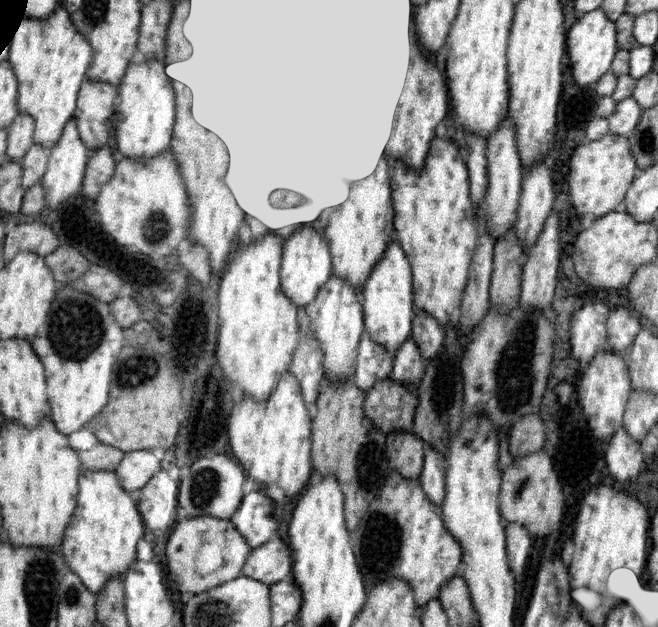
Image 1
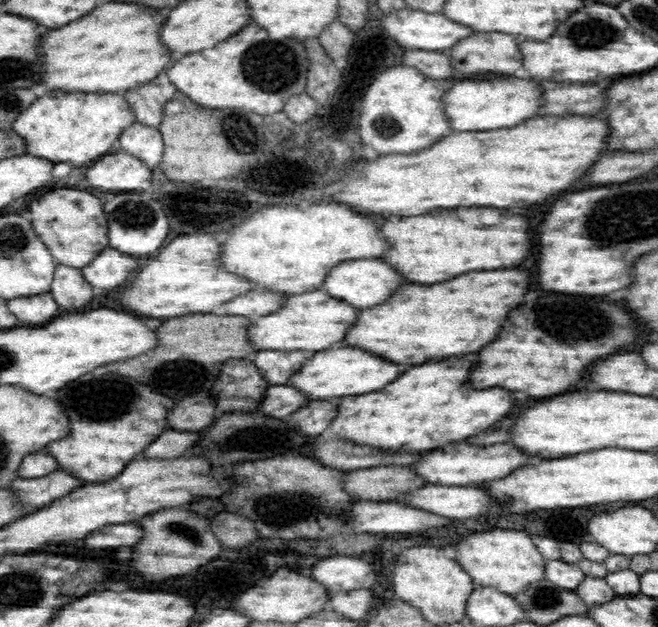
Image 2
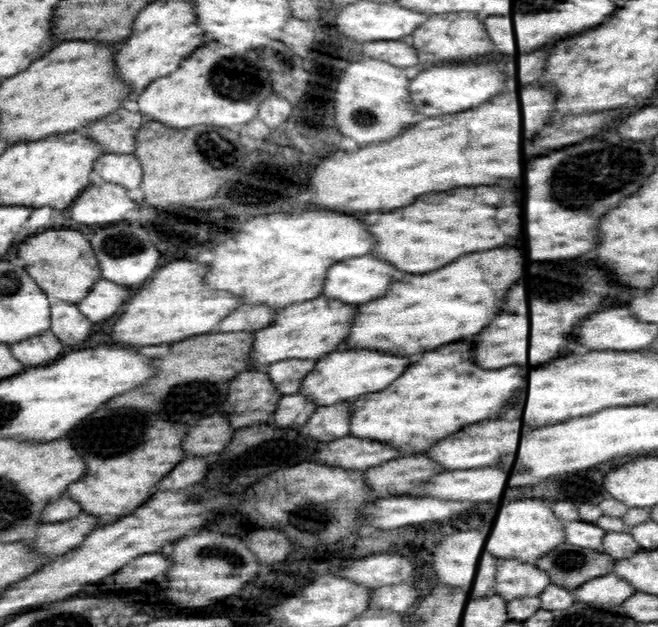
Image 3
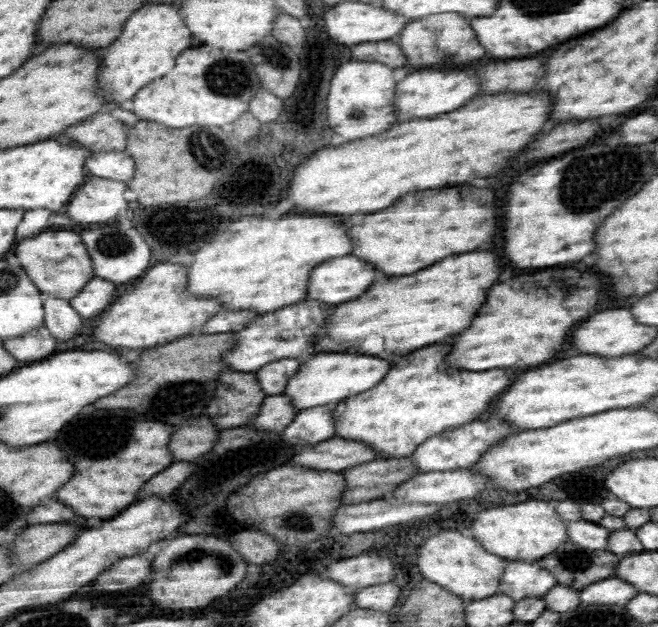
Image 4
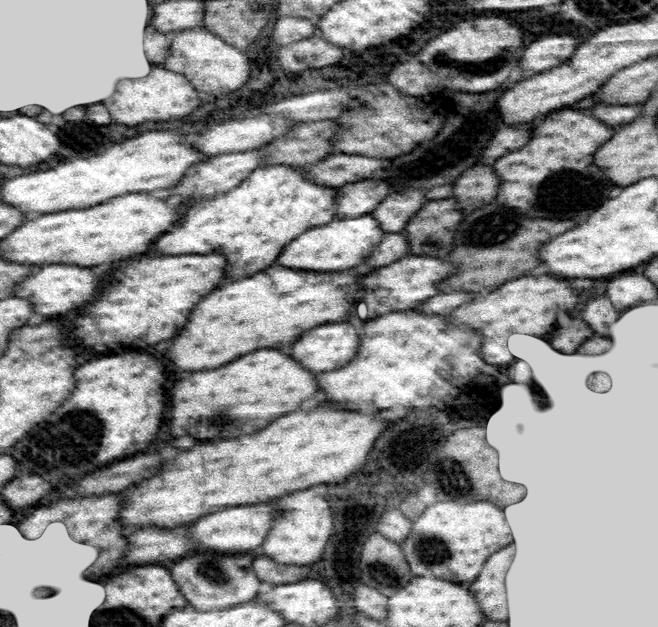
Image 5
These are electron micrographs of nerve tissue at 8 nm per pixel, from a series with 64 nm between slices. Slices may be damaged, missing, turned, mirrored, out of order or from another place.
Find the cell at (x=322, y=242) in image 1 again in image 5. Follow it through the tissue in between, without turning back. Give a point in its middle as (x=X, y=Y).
(x=322, y=347)

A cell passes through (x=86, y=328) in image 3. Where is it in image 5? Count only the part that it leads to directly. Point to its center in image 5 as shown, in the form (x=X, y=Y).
(x=602, y=318)

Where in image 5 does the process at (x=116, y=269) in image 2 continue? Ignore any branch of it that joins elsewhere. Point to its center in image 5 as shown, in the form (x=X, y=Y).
(x=564, y=337)

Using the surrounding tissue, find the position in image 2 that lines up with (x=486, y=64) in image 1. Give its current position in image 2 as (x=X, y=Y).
(x=600, y=431)

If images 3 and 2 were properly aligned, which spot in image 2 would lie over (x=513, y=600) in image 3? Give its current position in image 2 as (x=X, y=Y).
(x=479, y=626)

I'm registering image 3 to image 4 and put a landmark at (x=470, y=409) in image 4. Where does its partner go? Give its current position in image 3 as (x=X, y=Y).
(x=478, y=410)

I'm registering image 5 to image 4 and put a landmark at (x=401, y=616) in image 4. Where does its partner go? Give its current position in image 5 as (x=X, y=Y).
(x=261, y=10)

